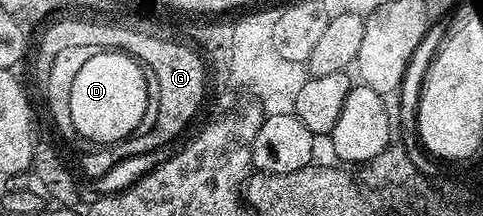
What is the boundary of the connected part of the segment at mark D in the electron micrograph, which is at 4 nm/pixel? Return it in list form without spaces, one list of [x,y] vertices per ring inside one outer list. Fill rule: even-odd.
[[[101,49],[95,57],[85,61],[83,71],[75,77],[75,95],[71,94],[71,118],[76,126],[76,133],[80,140],[92,139],[95,145],[106,145],[121,142],[127,136],[134,135],[138,122],[147,112],[149,100],[149,82],[147,72],[139,66],[139,62],[132,55],[114,49]]]

